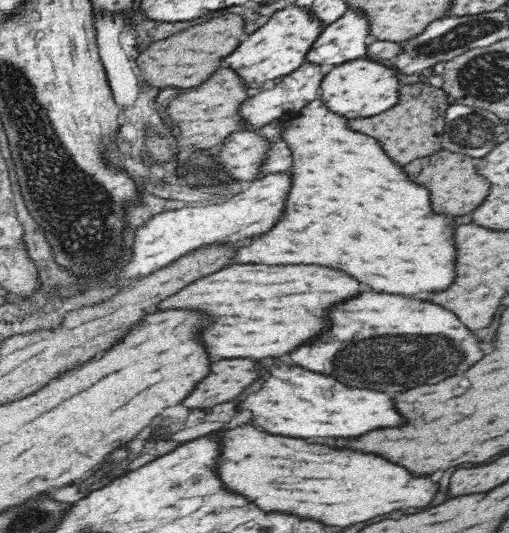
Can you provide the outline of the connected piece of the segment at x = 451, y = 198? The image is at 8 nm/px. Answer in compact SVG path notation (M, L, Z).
M441 149L427 158L413 160L405 166L409 178L417 184L425 184L431 190L431 202L435 212L443 212L449 216L467 214L475 210L489 194L489 180L477 173L475 159L465 154L459 154L447 149Z

